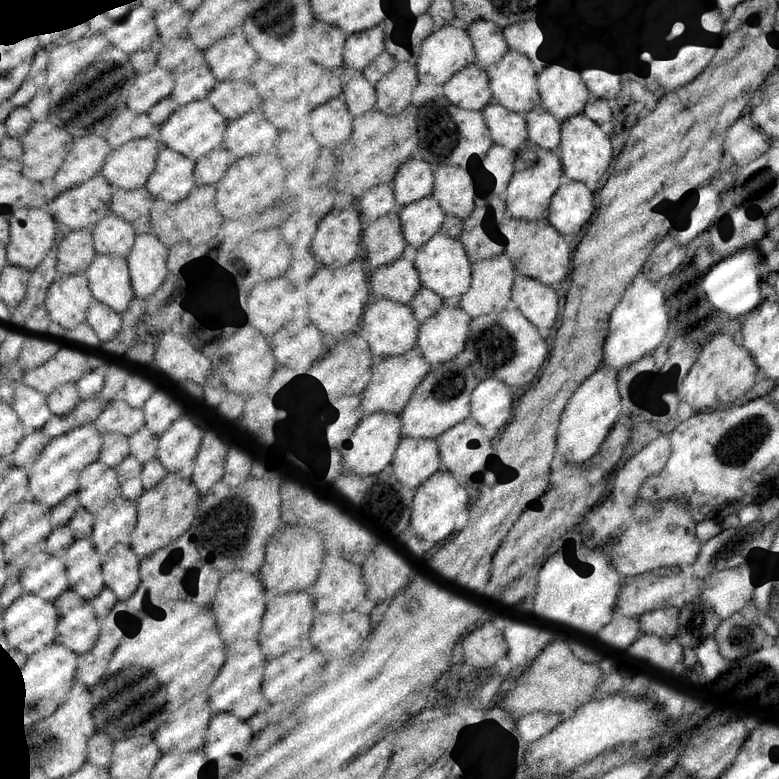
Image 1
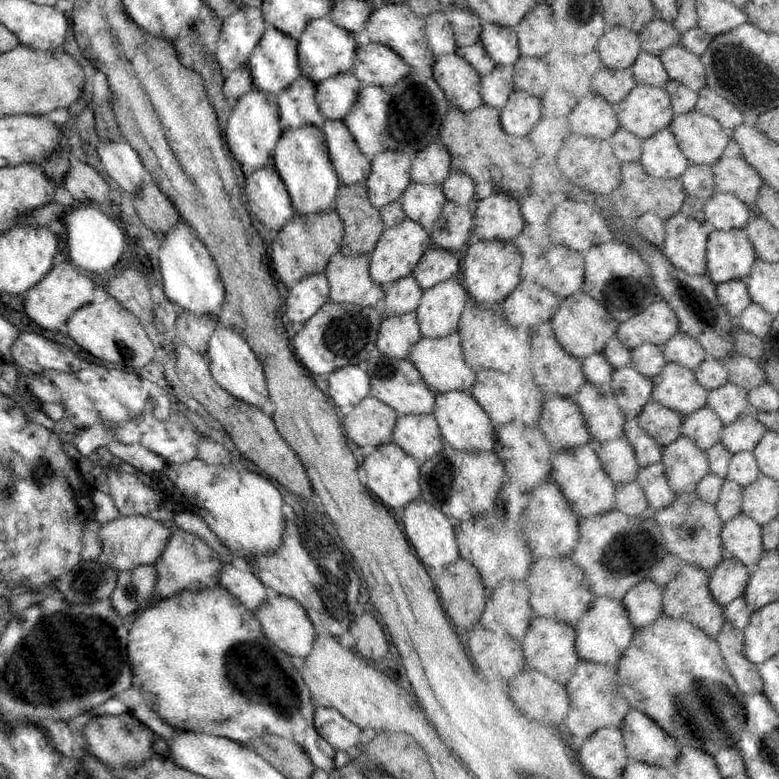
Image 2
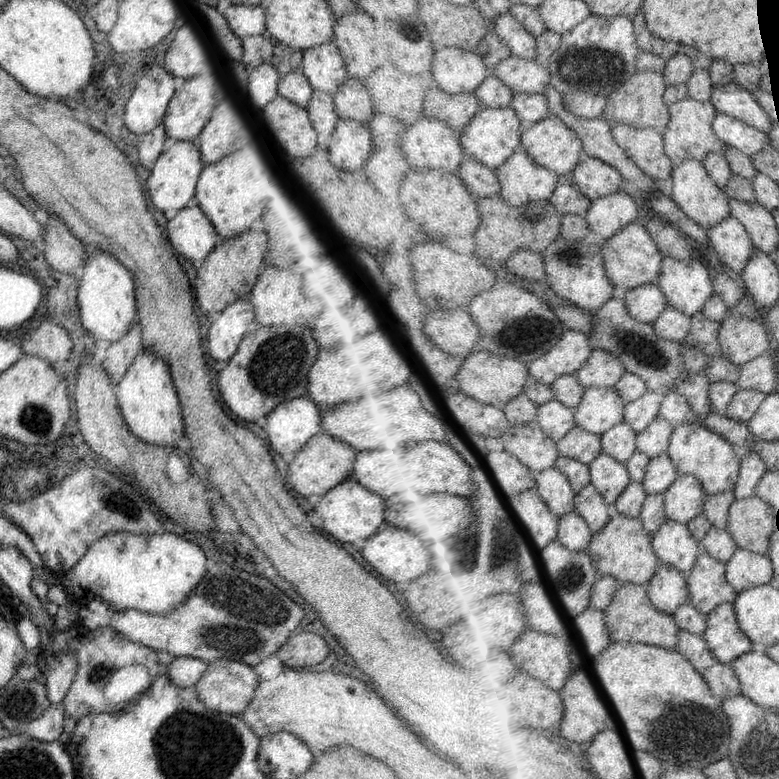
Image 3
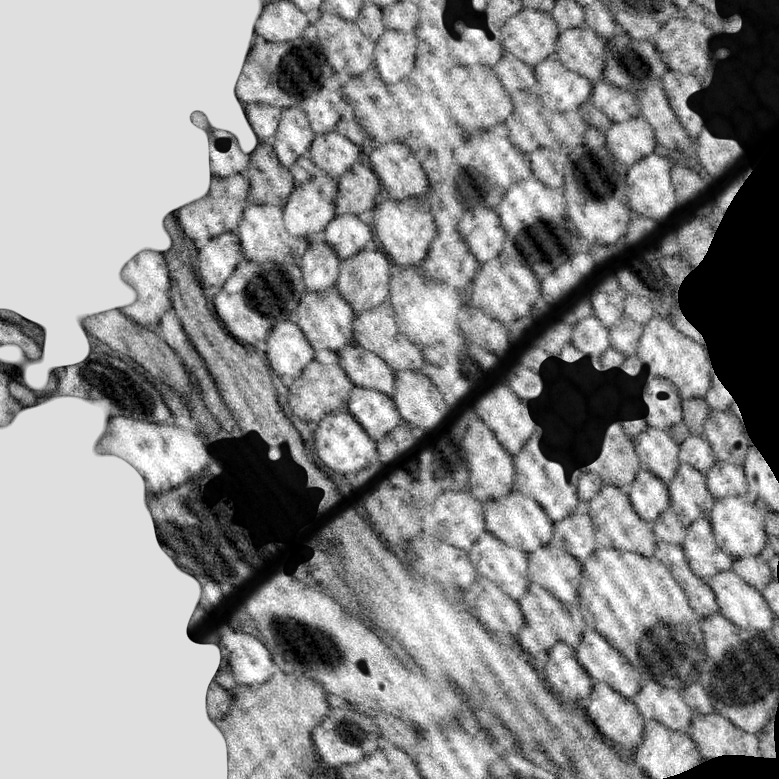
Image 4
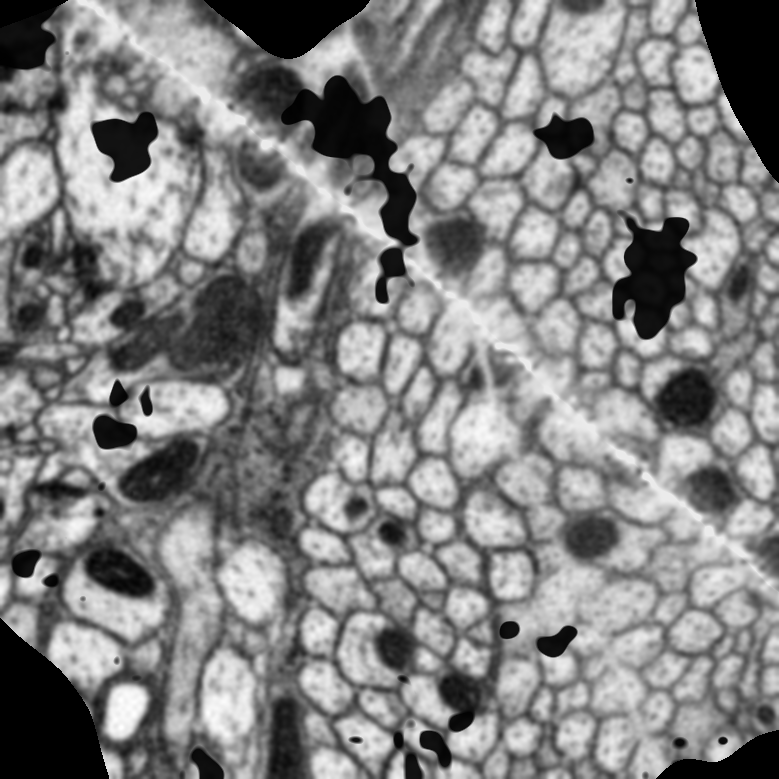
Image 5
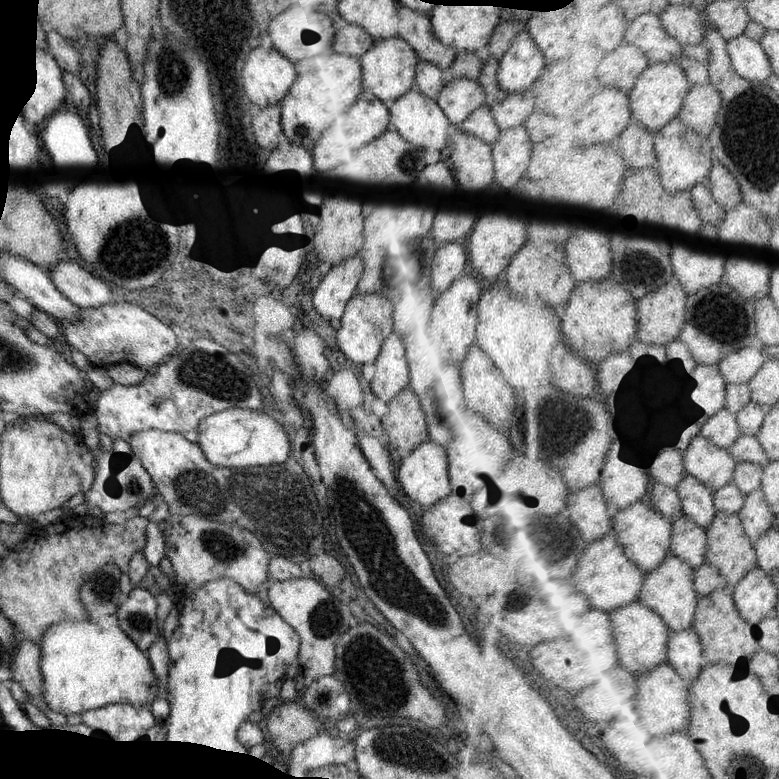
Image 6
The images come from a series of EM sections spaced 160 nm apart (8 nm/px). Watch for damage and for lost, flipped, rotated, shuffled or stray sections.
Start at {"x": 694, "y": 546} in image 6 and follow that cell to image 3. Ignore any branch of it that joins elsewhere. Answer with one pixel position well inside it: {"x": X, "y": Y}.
{"x": 572, "y": 530}

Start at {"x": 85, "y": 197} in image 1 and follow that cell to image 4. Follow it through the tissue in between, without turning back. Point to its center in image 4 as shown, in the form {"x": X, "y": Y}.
{"x": 618, "y": 104}

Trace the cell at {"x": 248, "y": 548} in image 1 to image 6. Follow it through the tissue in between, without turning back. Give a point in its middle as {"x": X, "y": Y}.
{"x": 669, "y": 590}

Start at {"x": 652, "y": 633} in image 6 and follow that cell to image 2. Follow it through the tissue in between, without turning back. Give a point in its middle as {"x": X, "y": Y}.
{"x": 558, "y": 591}

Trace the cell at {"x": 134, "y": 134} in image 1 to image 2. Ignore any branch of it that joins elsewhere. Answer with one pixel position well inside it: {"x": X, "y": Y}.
{"x": 725, "y": 114}

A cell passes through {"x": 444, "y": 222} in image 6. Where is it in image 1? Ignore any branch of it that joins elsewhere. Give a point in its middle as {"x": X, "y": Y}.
{"x": 384, "y": 243}

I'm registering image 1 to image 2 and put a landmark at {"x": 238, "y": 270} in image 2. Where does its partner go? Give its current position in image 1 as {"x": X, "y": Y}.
{"x": 604, "y": 284}

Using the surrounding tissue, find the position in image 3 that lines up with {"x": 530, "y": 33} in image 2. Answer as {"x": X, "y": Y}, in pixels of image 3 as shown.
{"x": 351, "y": 51}

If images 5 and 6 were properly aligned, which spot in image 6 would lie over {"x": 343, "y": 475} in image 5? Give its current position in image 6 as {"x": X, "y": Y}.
{"x": 371, "y": 348}

